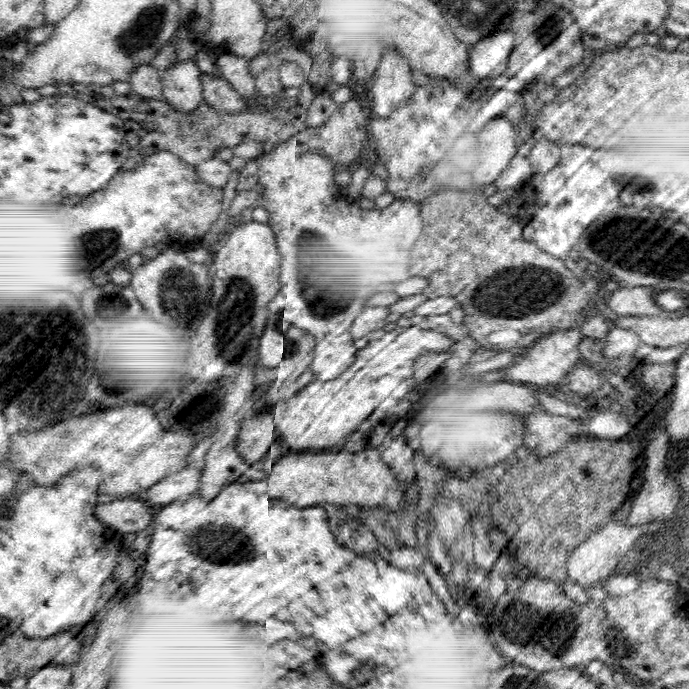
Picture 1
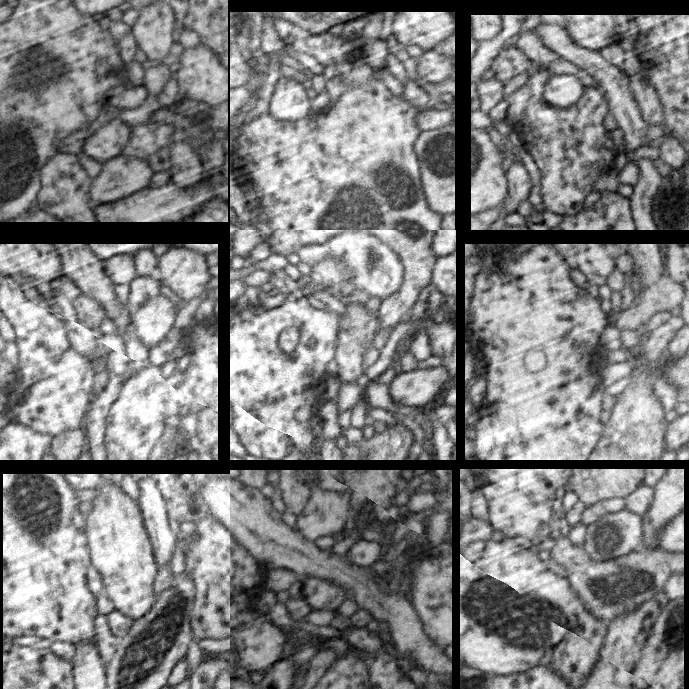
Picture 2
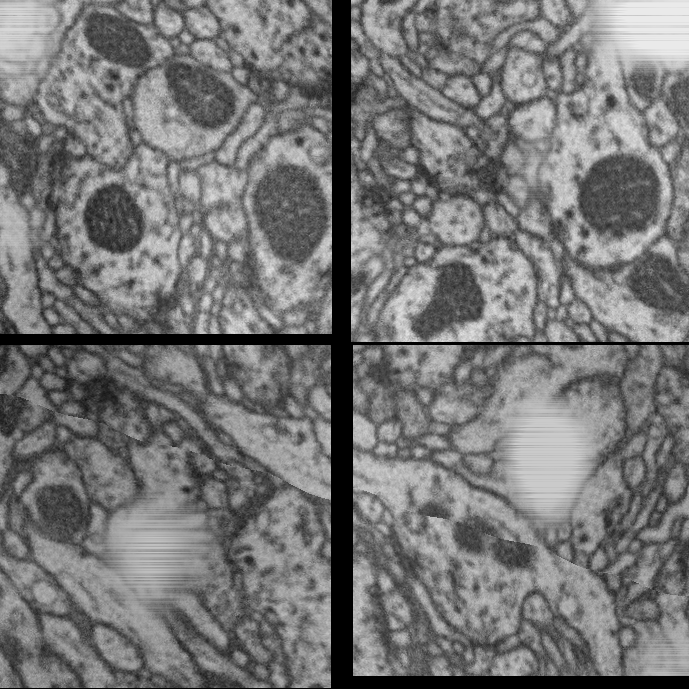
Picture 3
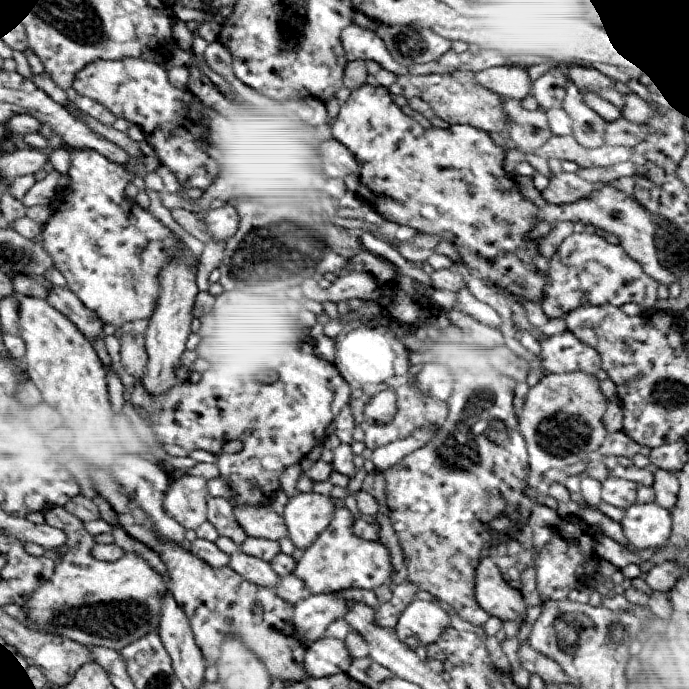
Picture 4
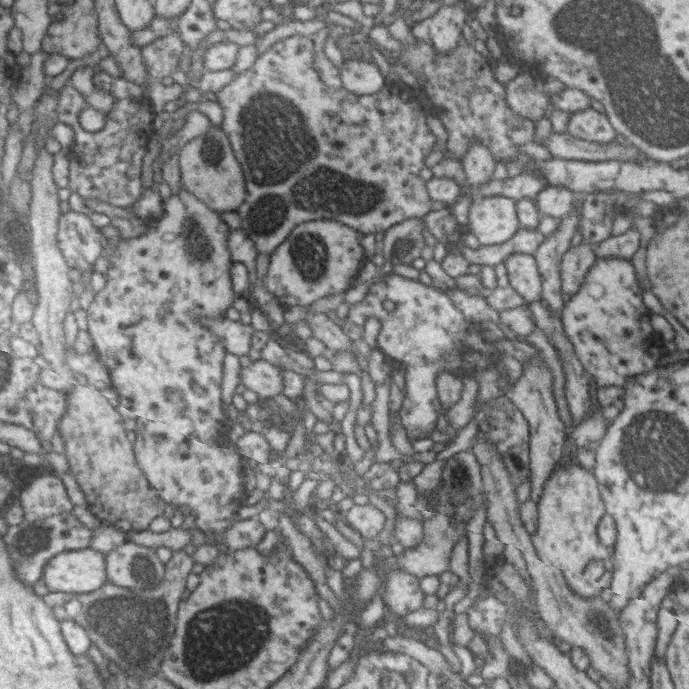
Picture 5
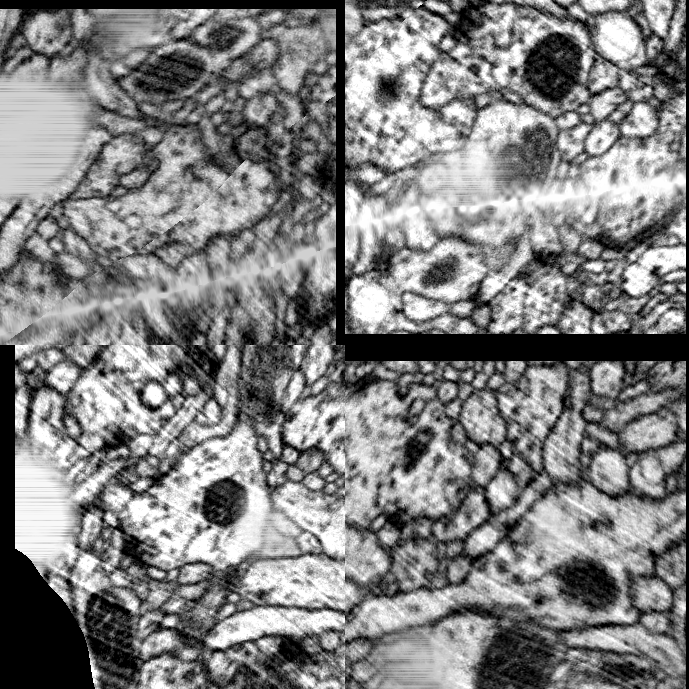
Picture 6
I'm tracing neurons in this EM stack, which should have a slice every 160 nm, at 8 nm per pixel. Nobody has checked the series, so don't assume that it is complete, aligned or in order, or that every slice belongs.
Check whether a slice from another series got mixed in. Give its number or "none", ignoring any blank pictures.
1

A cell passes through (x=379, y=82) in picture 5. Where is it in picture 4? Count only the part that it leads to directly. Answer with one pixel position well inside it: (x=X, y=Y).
(x=500, y=599)

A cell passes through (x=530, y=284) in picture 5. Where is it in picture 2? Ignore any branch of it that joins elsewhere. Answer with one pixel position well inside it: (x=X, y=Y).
(x=154, y=321)

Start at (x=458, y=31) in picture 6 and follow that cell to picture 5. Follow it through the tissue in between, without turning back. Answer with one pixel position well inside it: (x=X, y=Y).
(x=105, y=165)

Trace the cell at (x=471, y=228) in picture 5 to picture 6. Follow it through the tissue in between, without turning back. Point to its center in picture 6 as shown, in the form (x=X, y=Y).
(x=479, y=413)

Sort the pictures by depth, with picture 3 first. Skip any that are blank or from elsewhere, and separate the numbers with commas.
3, 6, 4, 2, 5

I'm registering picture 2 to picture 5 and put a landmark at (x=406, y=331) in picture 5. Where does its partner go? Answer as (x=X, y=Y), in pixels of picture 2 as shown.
(x=282, y=358)

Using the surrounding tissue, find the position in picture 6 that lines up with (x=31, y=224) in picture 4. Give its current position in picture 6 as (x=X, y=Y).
(x=137, y=570)

